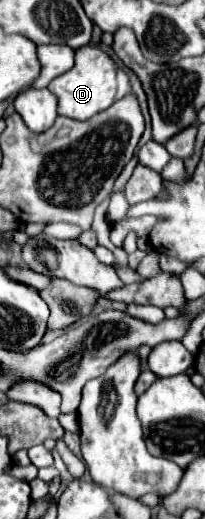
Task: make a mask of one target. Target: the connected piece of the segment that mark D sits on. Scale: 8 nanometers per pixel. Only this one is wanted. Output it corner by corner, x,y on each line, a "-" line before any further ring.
87,44
85,48
75,50
75,66
63,76
51,80
49,90
59,98
59,116
89,120
97,112
103,112
117,100
121,100
121,96
129,94
131,86
127,74
113,62
111,56
107,56
101,48

